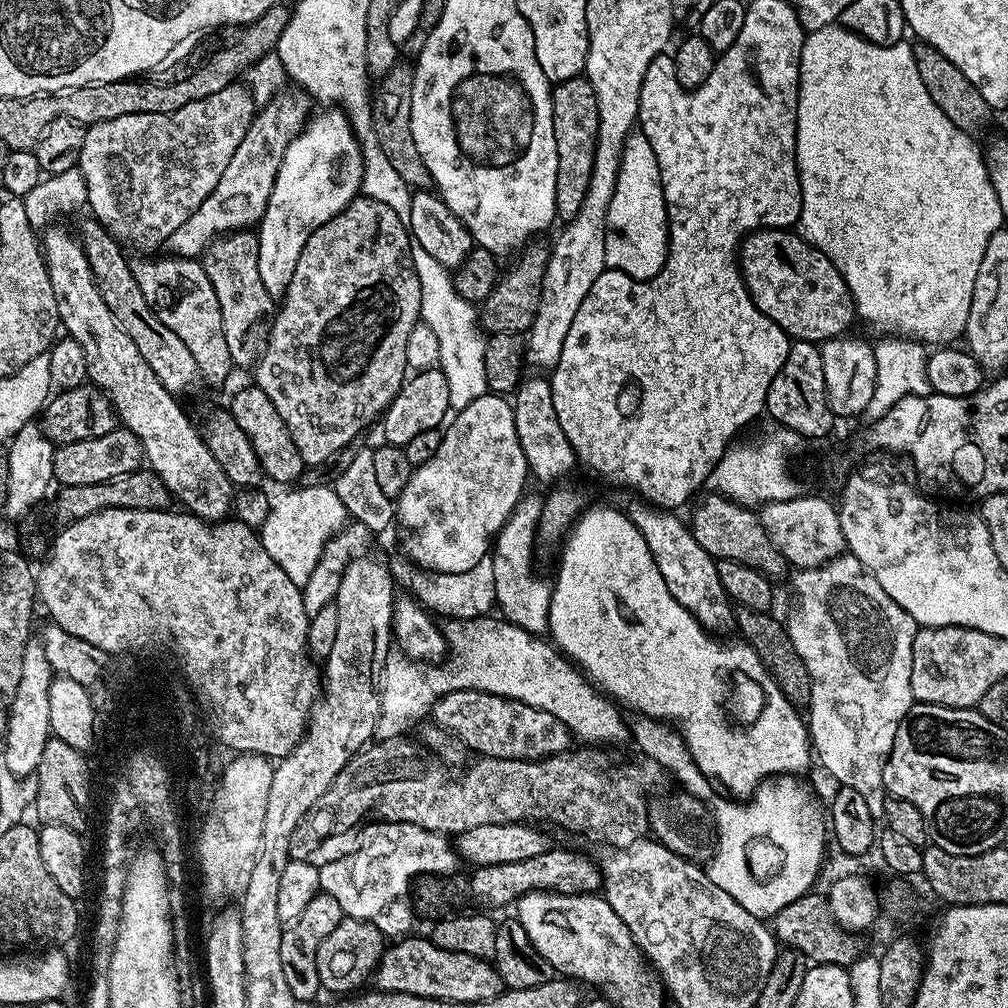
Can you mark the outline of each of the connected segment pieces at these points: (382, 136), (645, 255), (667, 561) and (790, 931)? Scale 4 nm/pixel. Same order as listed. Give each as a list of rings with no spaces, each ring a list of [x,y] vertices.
[[[400,62],[378,80],[374,91],[371,93],[372,121],[374,122],[374,134],[378,134],[378,146],[382,146],[387,160],[394,165],[394,170],[398,170],[398,175],[402,177],[402,182],[406,182],[409,188],[413,190],[428,190],[433,187],[432,175],[430,174],[430,170],[426,170],[426,162],[422,162],[422,154],[418,154],[418,146],[414,146],[414,134],[410,130],[413,75],[413,69],[409,65],[407,68],[404,62]]]
[[[639,130],[626,138],[622,158],[618,166],[618,182],[614,198],[610,198],[608,211],[608,233],[606,234],[606,265],[613,273],[629,276],[635,280],[652,280],[662,270],[668,257],[668,211],[658,170],[658,158],[650,150],[650,142]]]
[[[639,498],[633,499],[633,501],[633,504],[626,508],[626,515],[642,534],[642,538],[658,566],[658,574],[662,574],[662,578],[666,582],[666,590],[670,590],[670,594],[674,594],[674,602],[678,602],[701,626],[707,628],[713,634],[721,634],[720,632],[726,631],[728,627],[731,629],[734,624],[734,605],[732,599],[728,597],[727,590],[718,578],[716,557],[711,556],[702,546],[698,546],[691,527],[685,521],[683,524],[676,517],[679,515],[675,511],[661,510]]]
[[[809,894],[800,896],[794,902],[790,902],[790,906],[782,906],[782,910],[778,910],[778,914],[774,918],[774,935],[781,945],[787,946],[789,949],[796,949],[812,964],[852,966],[852,963],[860,956],[861,937],[845,932],[837,924],[835,918],[832,917],[832,911],[828,908],[828,901],[823,895],[815,896],[815,894]]]

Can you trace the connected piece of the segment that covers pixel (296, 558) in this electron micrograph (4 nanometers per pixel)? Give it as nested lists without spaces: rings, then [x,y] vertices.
[[[320,485],[297,488],[286,493],[280,504],[275,503],[271,507],[259,537],[266,554],[270,554],[270,558],[274,558],[282,570],[286,570],[286,578],[303,586],[318,566],[329,539],[347,523],[348,515],[333,487]]]

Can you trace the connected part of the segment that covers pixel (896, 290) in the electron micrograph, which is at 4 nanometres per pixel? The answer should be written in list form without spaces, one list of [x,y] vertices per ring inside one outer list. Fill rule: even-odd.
[[[836,22],[813,28],[805,35],[800,51],[800,97],[796,119],[796,168],[800,172],[802,194],[798,232],[807,244],[822,250],[822,254],[836,264],[852,294],[856,314],[861,321],[869,320],[886,328],[887,333],[911,338],[928,346],[948,346],[963,337],[970,302],[974,298],[974,278],[978,278],[978,266],[982,266],[986,242],[990,242],[995,232],[1001,231],[1005,221],[1002,206],[998,206],[998,194],[994,194],[994,186],[990,182],[985,153],[972,141],[975,139],[969,133],[958,130],[958,126],[954,126],[954,122],[938,110],[918,74],[913,45],[906,43],[872,44]]]

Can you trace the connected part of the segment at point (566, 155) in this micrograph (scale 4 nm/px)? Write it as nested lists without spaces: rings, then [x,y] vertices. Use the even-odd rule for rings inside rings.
[[[583,75],[559,81],[552,88],[552,117],[554,118],[554,142],[558,150],[558,174],[556,175],[556,214],[567,222],[582,210],[582,200],[586,198],[586,186],[590,186],[590,174],[594,170],[594,154],[598,138],[598,98],[594,86]]]

